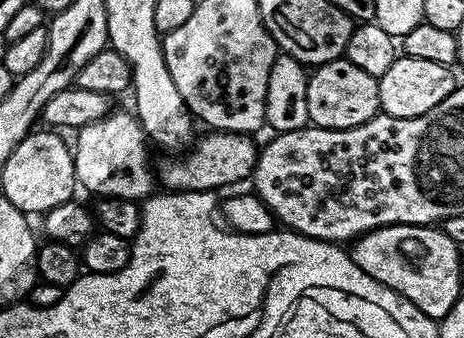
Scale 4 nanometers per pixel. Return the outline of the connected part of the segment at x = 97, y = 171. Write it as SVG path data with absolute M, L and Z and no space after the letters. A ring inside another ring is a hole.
M108 111L93 123L81 127L73 140L75 180L99 199L129 199L142 202L152 196L157 177L151 174L151 157L147 154L149 140L134 112Z

